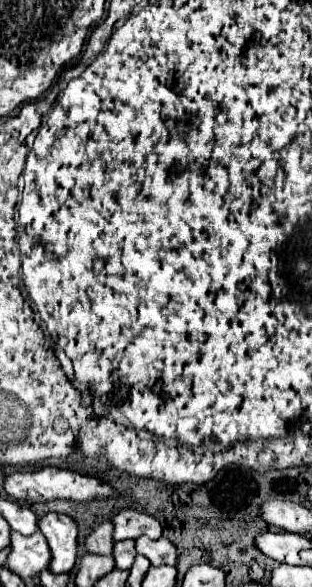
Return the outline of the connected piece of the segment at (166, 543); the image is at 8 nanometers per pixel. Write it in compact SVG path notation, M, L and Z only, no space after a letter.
M138 538L136 540L136 550L138 554L144 554L152 566L176 566L178 564L178 552L176 546L168 540L168 538L160 538L160 540L150 540L150 538Z

